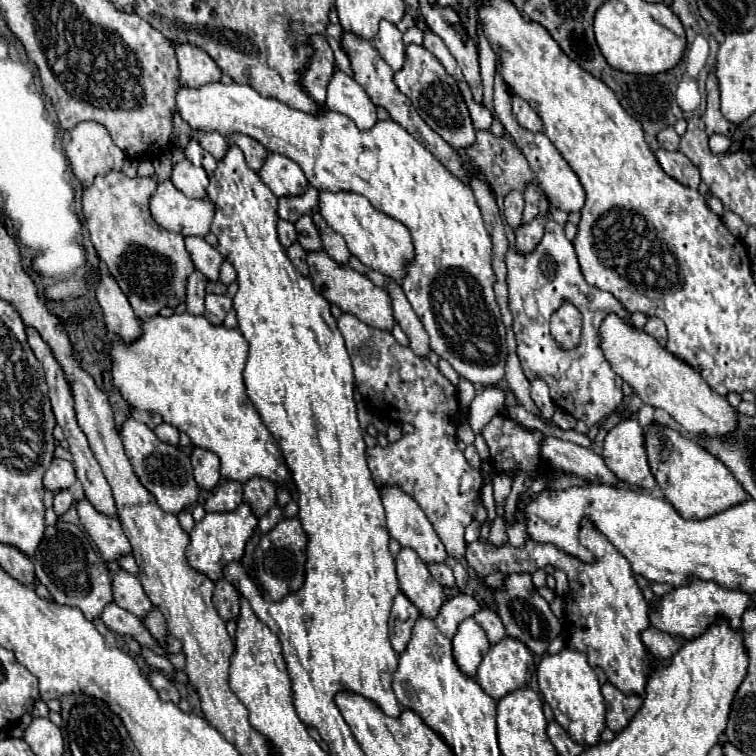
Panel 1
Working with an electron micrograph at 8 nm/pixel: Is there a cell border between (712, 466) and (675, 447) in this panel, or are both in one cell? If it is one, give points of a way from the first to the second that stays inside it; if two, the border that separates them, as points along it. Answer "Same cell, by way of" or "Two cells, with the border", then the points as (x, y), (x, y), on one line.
Same cell, by way of (694, 456)

